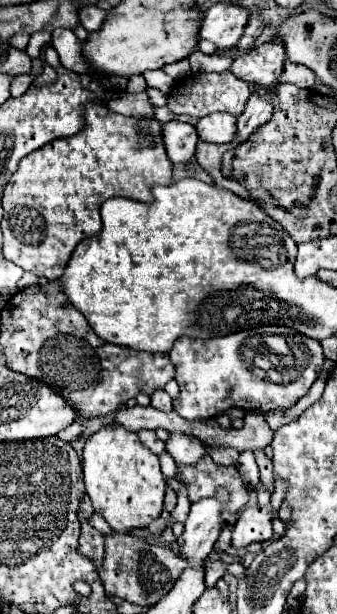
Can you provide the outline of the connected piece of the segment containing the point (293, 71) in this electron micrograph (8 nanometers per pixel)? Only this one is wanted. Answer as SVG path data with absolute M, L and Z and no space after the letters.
M285 61L285 69L277 81L277 85L281 83L293 83L301 89L315 89L315 75L309 67L305 65L297 65L297 63L291 63L291 61Z

